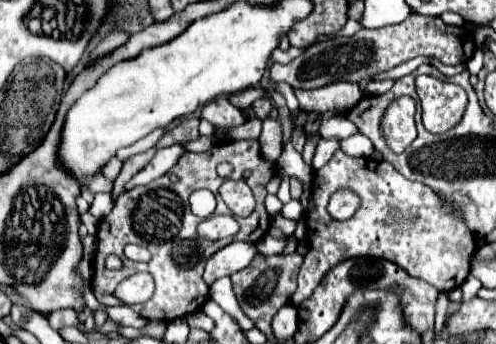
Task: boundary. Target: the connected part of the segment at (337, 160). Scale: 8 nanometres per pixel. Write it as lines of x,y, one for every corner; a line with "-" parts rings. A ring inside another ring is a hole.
338,150
338,152
334,152
334,156
328,160
326,166
322,166
320,170
314,172
312,200
314,200
314,208
304,214
308,252
306,252
304,262
298,272
298,288
290,296
290,302
294,306
300,306
306,298
310,298
310,294
316,290
322,276
330,268
334,268
340,262
350,260
350,258
390,260
390,262
398,264
400,268
404,268
410,276
418,276
442,292
450,292
452,288
458,288
470,274
468,258
476,252
476,244
472,244
472,232
468,228
464,228
464,222
460,222
458,218
452,216
452,210
448,206
444,206
444,202
440,202
440,198
436,198
436,194
432,190
428,190
428,186
424,186
420,182
406,180
400,172
394,170
394,166
388,166
388,162
376,162
370,158
354,158
354,156
348,156
342,150
-
344,186
356,190
356,194
362,198
362,206
350,220
338,222
338,220
330,218
330,214
326,212
326,204
328,204
332,192
336,192
338,188
344,188

